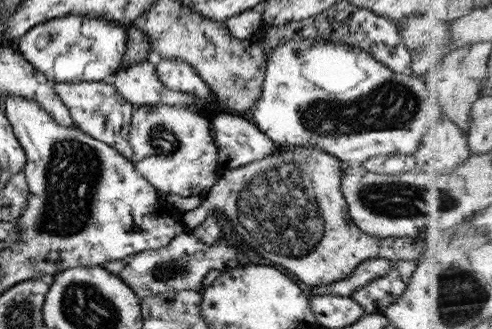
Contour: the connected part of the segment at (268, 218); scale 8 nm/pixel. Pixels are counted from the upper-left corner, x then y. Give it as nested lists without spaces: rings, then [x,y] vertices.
[[[296,145],[294,149],[292,149],[292,161],[290,161],[290,151],[286,153],[280,151],[276,159],[274,159],[274,154],[270,154],[232,170],[221,170],[217,181],[204,195],[201,204],[196,209],[182,213],[183,225],[192,231],[208,216],[228,221],[234,227],[234,231],[260,257],[280,265],[288,273],[292,273],[300,283],[310,285],[310,287],[322,287],[344,280],[359,263],[372,258],[389,259],[393,262],[418,261],[420,253],[425,251],[424,236],[416,238],[372,237],[362,233],[349,220],[347,205],[339,190],[340,179],[342,179],[341,165],[338,163],[340,159],[328,155],[315,145],[306,147]]]

